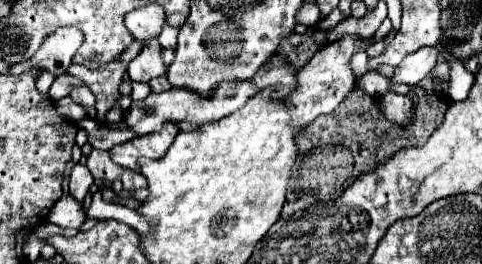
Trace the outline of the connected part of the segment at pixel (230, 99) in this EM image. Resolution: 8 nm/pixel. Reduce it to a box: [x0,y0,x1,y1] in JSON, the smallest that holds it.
[124,80,256,136]

